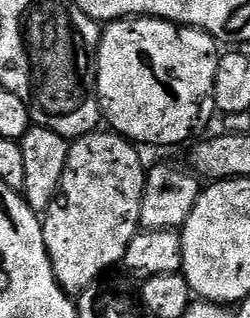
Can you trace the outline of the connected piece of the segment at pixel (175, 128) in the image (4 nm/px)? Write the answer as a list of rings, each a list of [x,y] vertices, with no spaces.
[[[140,16],[137,18],[123,18],[110,23],[101,29],[100,39],[96,44],[96,76],[98,72],[98,84],[96,80],[96,99],[101,115],[111,124],[117,135],[133,142],[142,144],[182,144],[194,132],[194,123],[202,112],[202,103],[207,103],[208,97],[214,90],[214,78],[216,66],[220,55],[219,41],[209,36],[203,28],[188,28],[185,24],[173,24],[171,20],[159,20],[153,16]]]

